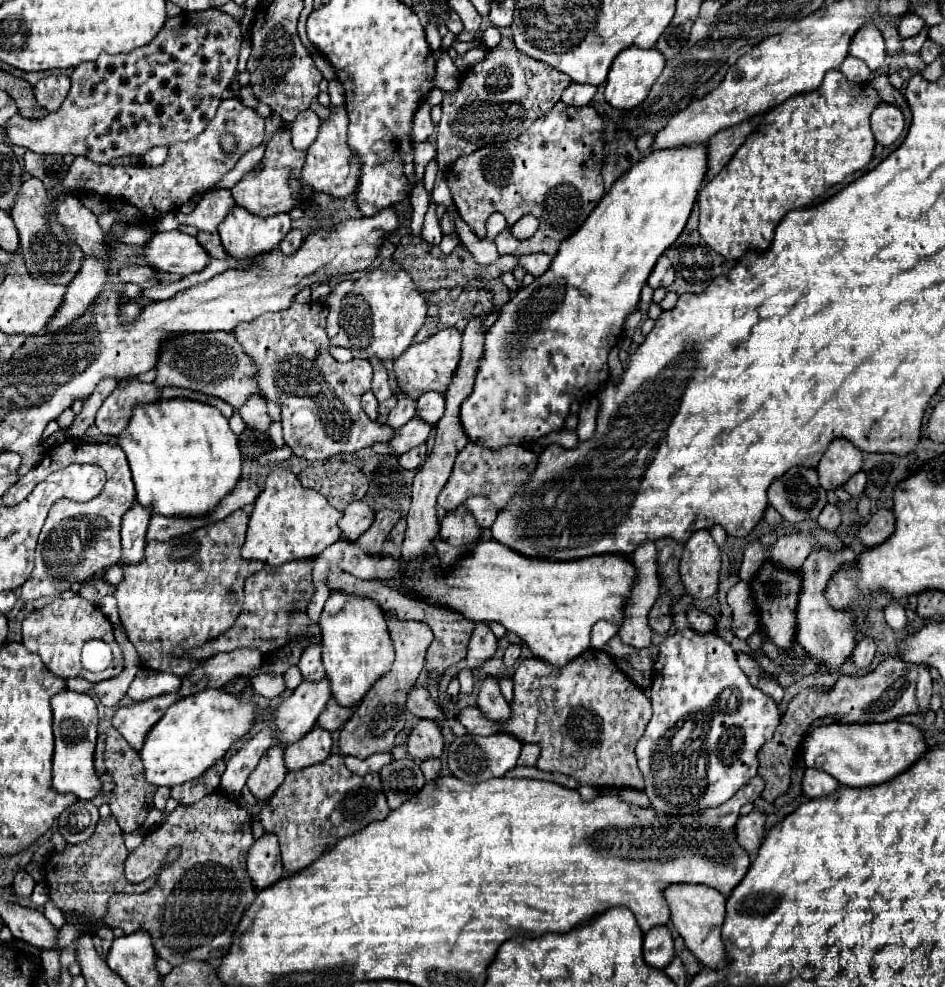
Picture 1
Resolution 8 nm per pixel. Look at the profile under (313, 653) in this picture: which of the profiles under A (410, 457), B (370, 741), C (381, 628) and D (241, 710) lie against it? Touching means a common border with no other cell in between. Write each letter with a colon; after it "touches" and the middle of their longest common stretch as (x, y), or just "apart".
A: apart
B: apart
C: touches (321, 660)
D: apart

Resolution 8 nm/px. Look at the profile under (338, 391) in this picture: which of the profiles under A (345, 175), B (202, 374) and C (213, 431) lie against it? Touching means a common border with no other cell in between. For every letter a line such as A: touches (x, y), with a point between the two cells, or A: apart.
A: apart
B: touches (251, 358)
C: apart

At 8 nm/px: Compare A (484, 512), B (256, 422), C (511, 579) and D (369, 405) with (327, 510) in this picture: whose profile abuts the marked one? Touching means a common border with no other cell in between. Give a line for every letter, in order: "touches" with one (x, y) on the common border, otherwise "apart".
A: apart
B: apart
C: touches (329, 546)
D: apart

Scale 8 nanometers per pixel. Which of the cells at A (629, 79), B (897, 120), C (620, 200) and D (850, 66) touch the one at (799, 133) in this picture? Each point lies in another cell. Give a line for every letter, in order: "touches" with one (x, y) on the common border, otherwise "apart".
A: apart
B: touches (870, 122)
C: touches (699, 191)
D: touches (849, 80)

